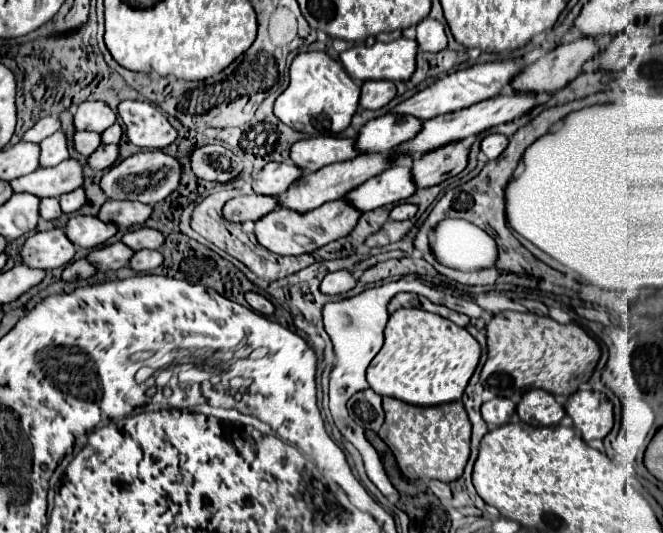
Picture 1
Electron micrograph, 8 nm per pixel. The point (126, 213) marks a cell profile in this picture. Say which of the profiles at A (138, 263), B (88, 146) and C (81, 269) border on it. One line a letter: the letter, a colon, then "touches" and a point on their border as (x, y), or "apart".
A: apart
B: apart
C: apart

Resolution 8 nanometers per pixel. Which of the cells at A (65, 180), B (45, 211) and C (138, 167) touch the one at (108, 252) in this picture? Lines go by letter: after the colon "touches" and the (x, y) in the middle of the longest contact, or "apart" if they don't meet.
A: apart
B: apart
C: apart

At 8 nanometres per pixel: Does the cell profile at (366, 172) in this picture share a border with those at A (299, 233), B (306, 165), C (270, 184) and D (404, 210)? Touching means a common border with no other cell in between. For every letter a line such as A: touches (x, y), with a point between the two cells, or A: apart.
A: touches (311, 209)
B: touches (330, 163)
C: touches (290, 185)
D: apart

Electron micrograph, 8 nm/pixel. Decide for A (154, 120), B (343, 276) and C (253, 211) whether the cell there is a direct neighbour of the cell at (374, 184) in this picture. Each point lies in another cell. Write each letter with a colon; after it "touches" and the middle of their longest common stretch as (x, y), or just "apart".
A: apart
B: apart
C: apart

